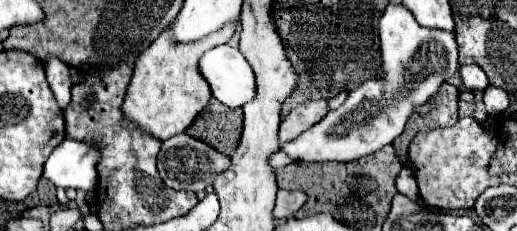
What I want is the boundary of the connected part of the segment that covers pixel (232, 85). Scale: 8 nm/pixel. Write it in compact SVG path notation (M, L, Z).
M230 44L224 46L216 46L212 50L208 50L202 58L200 58L200 72L202 76L208 80L214 98L218 98L222 104L226 104L228 108L242 108L244 104L248 104L250 100L254 100L256 96L256 78L254 78L254 70L248 64L248 60L242 56L242 52Z

